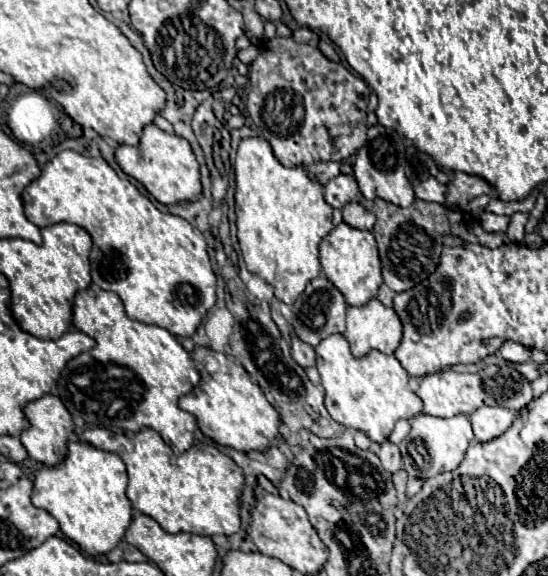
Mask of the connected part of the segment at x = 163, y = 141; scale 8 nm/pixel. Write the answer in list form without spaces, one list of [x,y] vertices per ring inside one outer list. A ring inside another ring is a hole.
[[[148,124],[144,128],[144,134],[140,138],[140,146],[118,146],[116,148],[116,160],[120,168],[136,178],[160,204],[172,206],[180,202],[190,202],[200,196],[202,184],[200,184],[200,170],[196,156],[190,148],[190,144],[174,134],[166,134],[154,124]]]

